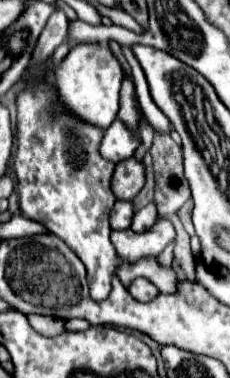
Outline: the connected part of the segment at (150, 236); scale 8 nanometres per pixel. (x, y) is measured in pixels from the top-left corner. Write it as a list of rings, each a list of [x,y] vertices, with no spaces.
[[[158,218],[158,222],[144,234],[136,234],[132,230],[112,232],[112,244],[122,260],[142,260],[158,256],[174,236],[174,226],[168,220]]]

